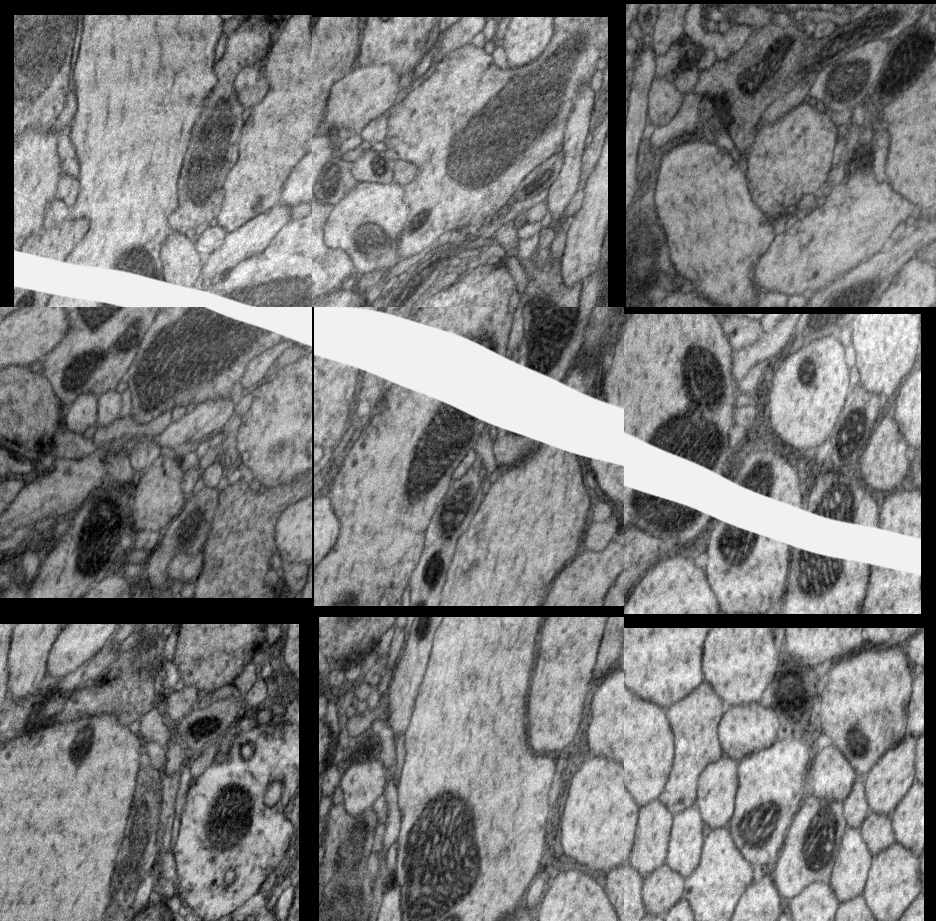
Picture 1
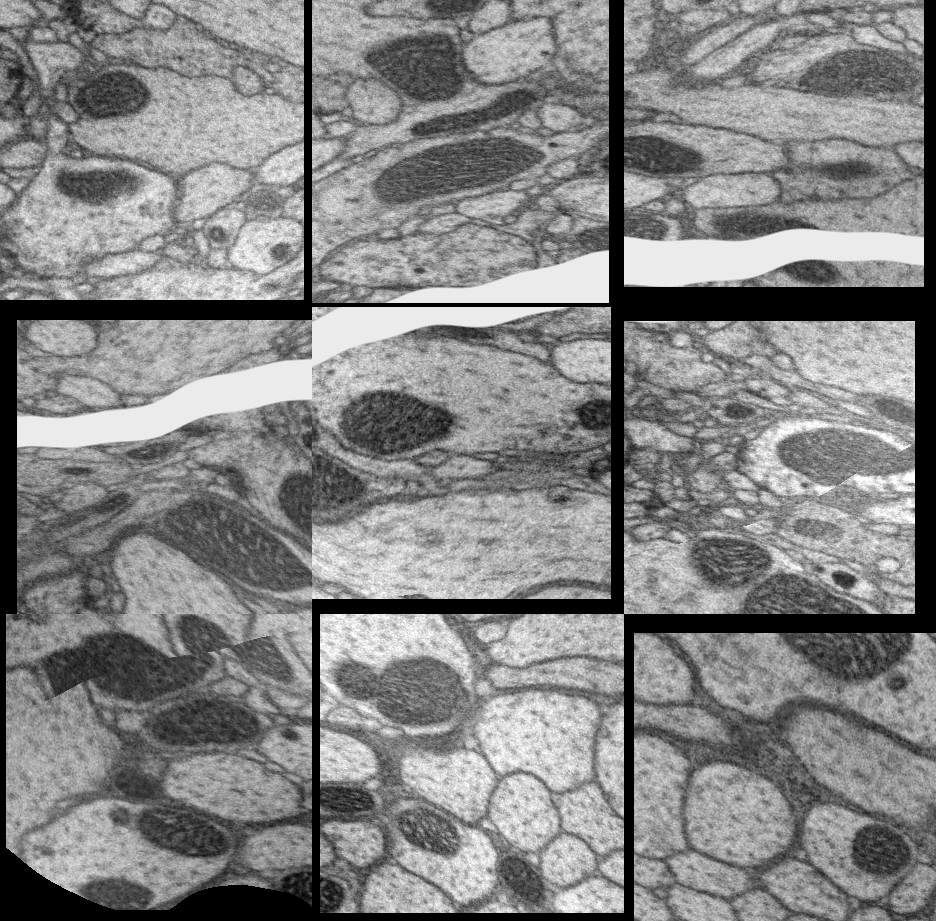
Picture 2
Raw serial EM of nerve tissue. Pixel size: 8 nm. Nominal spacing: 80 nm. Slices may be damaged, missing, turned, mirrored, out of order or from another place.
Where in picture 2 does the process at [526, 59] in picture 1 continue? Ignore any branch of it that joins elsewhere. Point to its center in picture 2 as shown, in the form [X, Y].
[60, 334]

